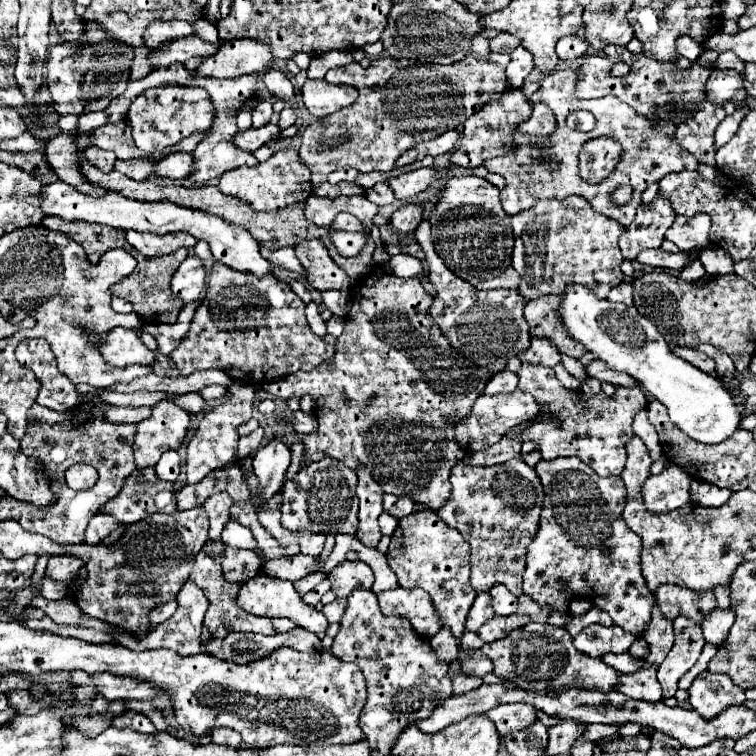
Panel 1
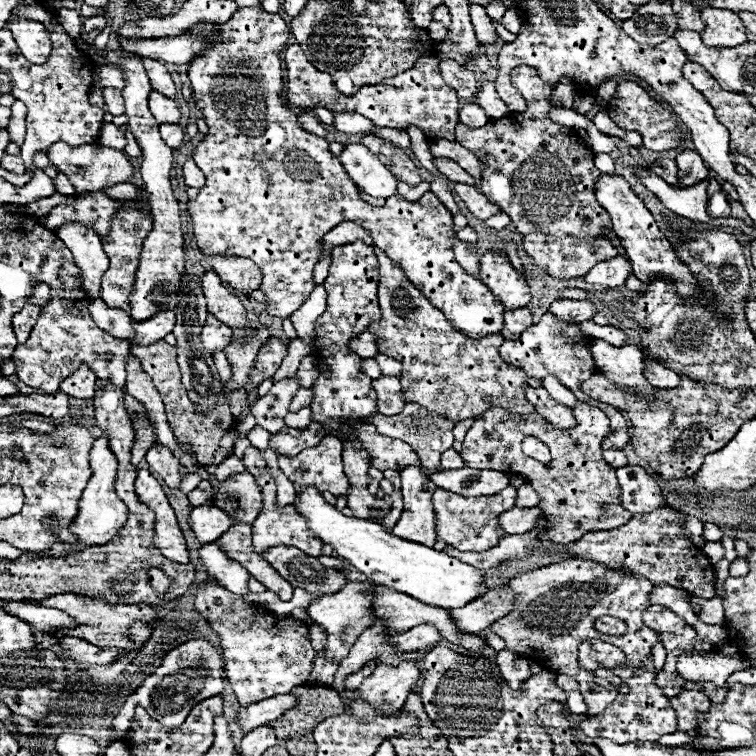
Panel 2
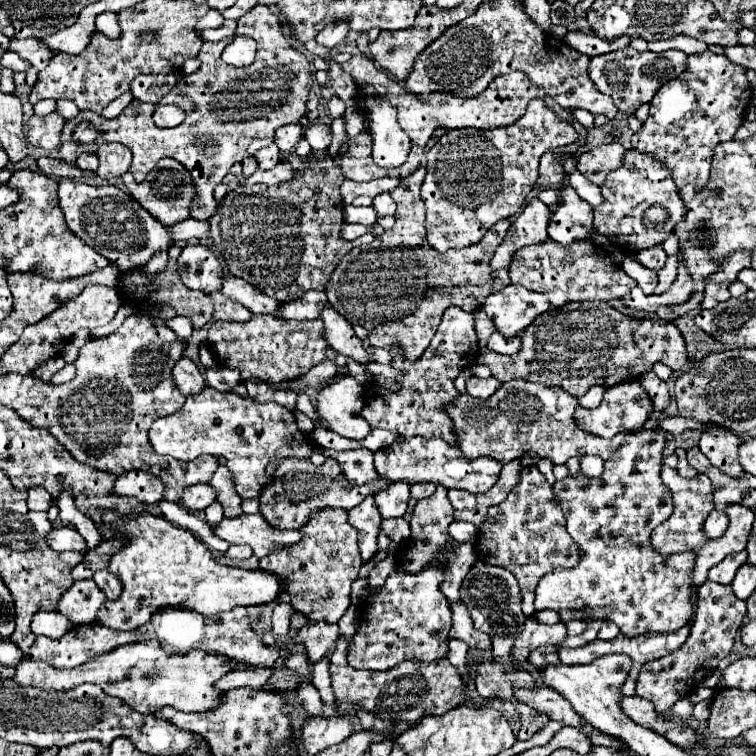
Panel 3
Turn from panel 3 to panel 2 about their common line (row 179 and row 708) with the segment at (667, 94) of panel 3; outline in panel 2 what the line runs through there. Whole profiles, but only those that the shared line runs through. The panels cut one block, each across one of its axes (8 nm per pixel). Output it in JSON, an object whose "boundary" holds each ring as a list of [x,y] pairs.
{"boundary":[[[680,692],[678,696],[668,698],[670,706],[678,714],[678,730],[688,732],[698,724],[698,714],[708,712],[710,700],[702,692]]]}

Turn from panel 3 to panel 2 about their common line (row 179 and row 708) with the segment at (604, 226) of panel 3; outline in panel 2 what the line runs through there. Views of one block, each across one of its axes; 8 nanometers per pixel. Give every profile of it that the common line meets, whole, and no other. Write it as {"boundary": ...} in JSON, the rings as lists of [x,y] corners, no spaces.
{"boundary":[[[652,660],[644,664],[642,670],[636,672],[634,678],[624,680],[624,688],[620,688],[620,694],[602,714],[592,716],[580,724],[586,736],[592,738],[608,738],[618,744],[628,742],[656,742],[664,734],[676,732],[676,712],[670,708],[668,698],[662,694],[662,690],[654,684],[656,672]]]}

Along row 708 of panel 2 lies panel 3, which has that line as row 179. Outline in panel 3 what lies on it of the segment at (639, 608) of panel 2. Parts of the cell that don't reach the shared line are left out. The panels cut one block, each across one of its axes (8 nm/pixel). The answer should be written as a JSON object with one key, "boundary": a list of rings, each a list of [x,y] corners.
{"boundary":[[[610,142],[610,144],[604,144],[604,146],[596,146],[596,148],[584,152],[578,158],[576,168],[592,184],[602,184],[610,170],[616,170],[618,166],[622,166],[622,154],[626,154],[626,150],[622,148],[620,142]]]}

